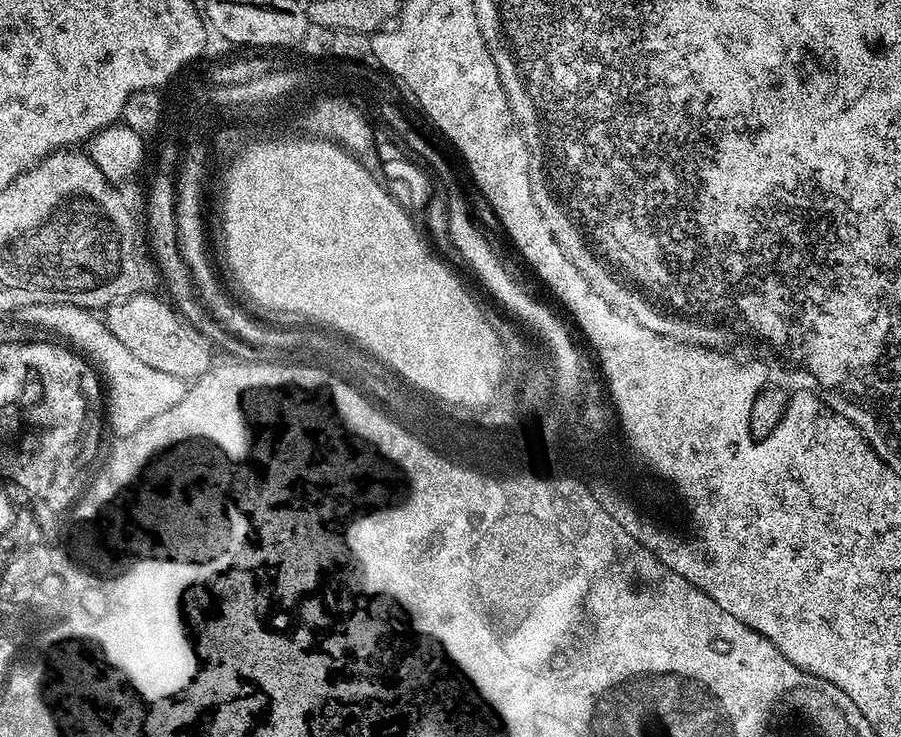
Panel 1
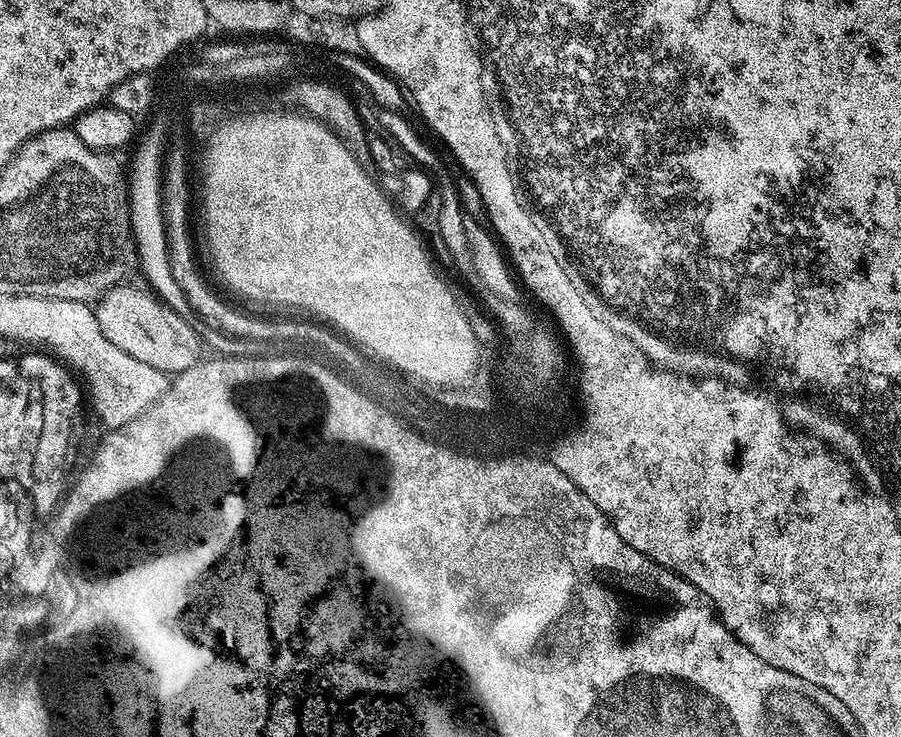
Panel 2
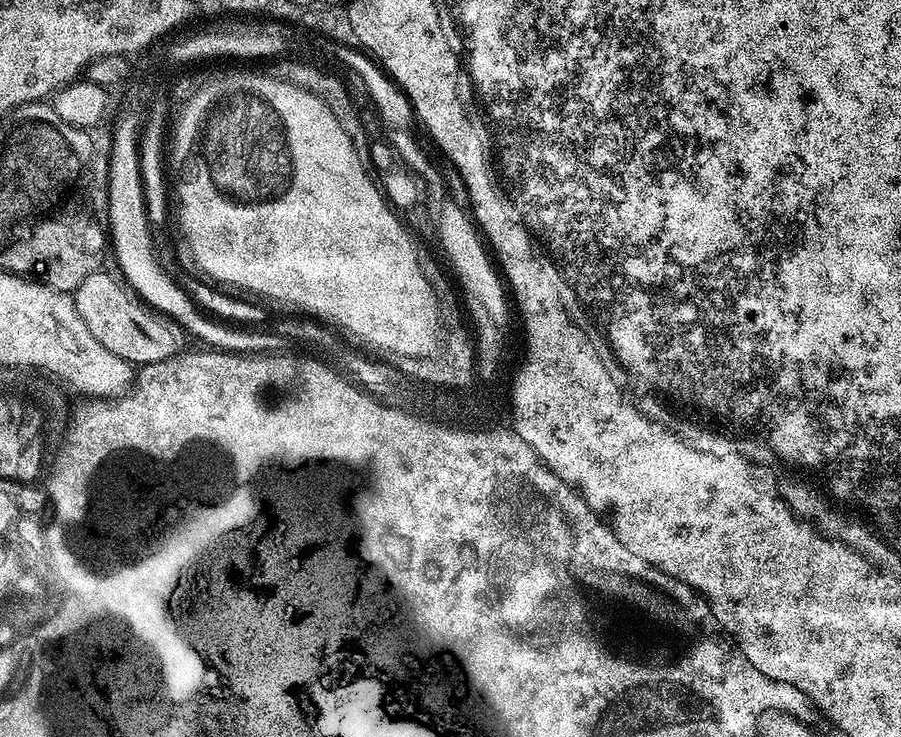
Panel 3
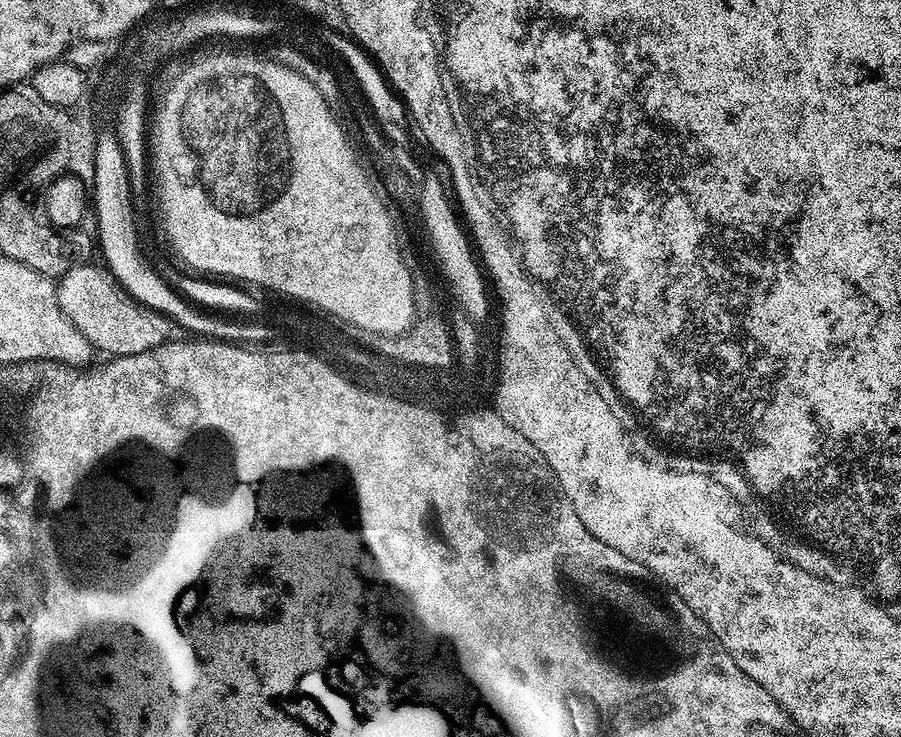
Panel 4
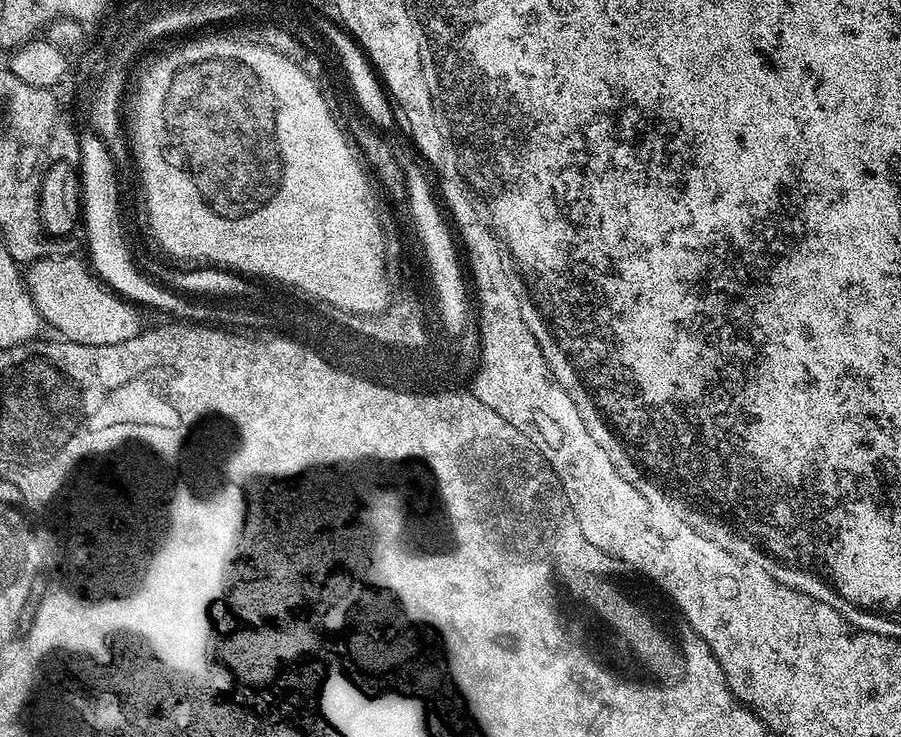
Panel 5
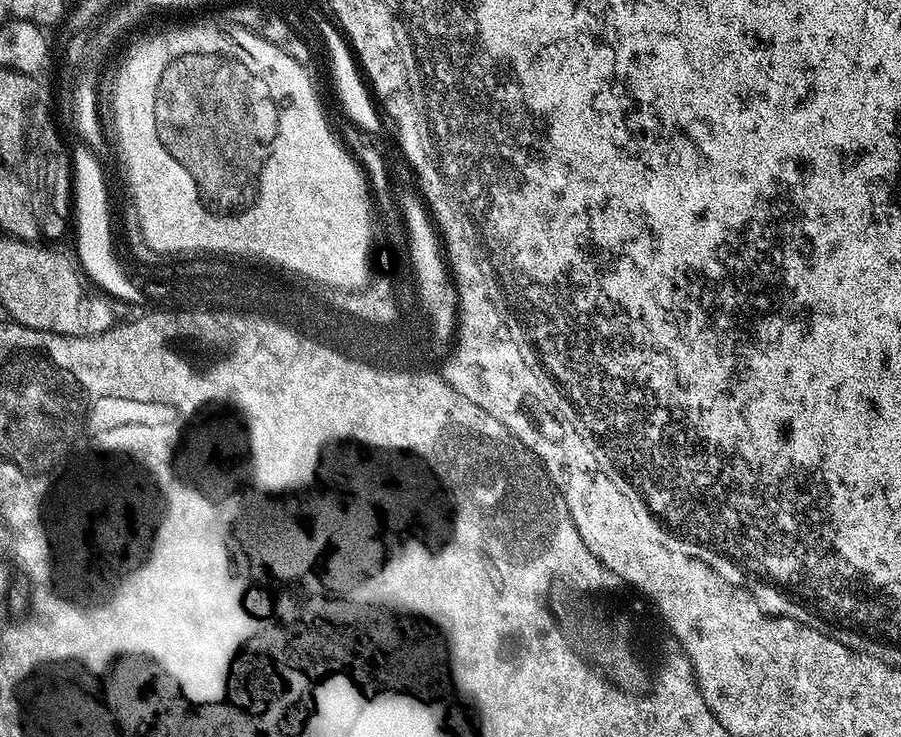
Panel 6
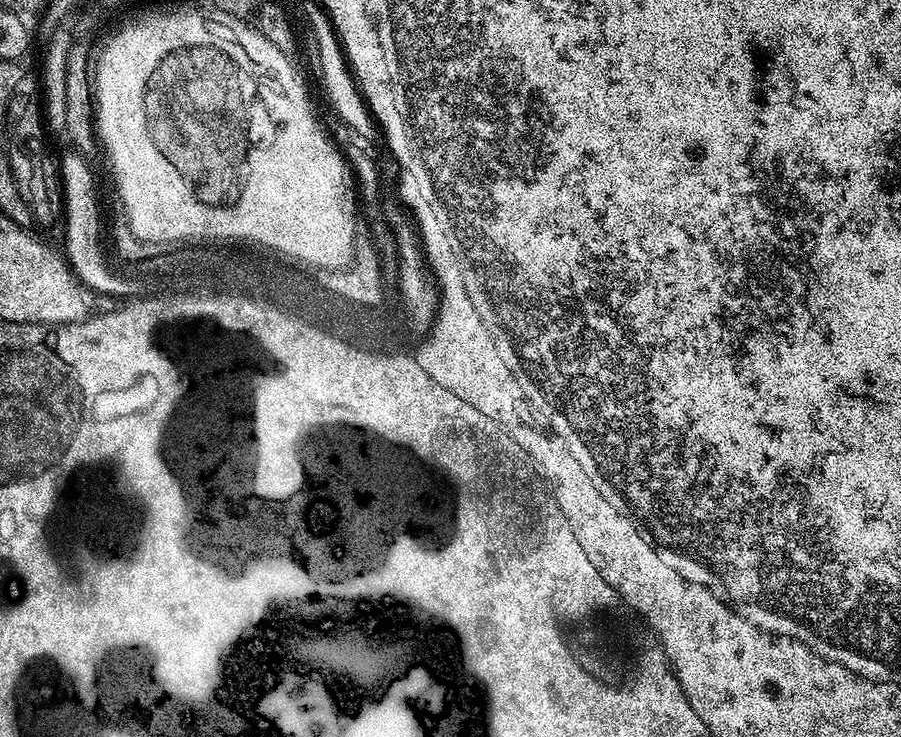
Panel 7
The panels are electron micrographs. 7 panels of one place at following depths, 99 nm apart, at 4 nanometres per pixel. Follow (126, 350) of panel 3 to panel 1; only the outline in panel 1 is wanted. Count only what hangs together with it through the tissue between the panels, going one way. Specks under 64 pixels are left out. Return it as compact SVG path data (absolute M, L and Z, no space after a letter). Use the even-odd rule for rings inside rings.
M156 294L128 296L125 300L109 304L106 323L114 338L118 338L118 342L122 342L130 354L142 358L146 366L162 370L162 374L174 374L174 378L191 382L213 367L210 341L197 328L190 326L167 299L159 300Z

